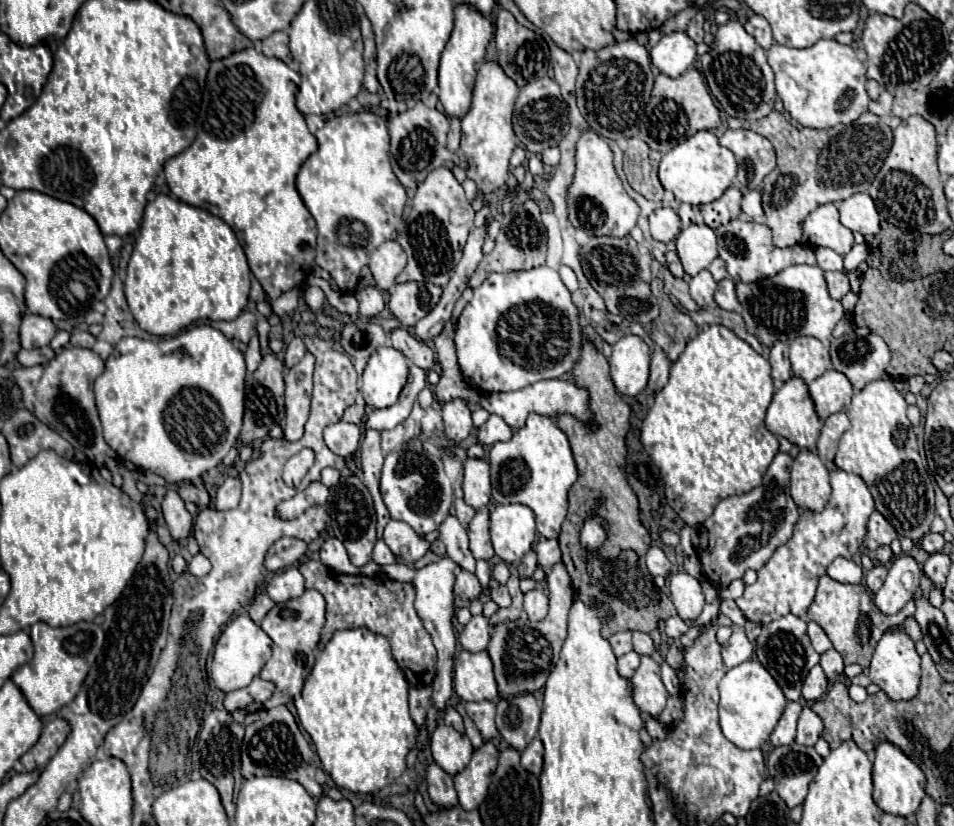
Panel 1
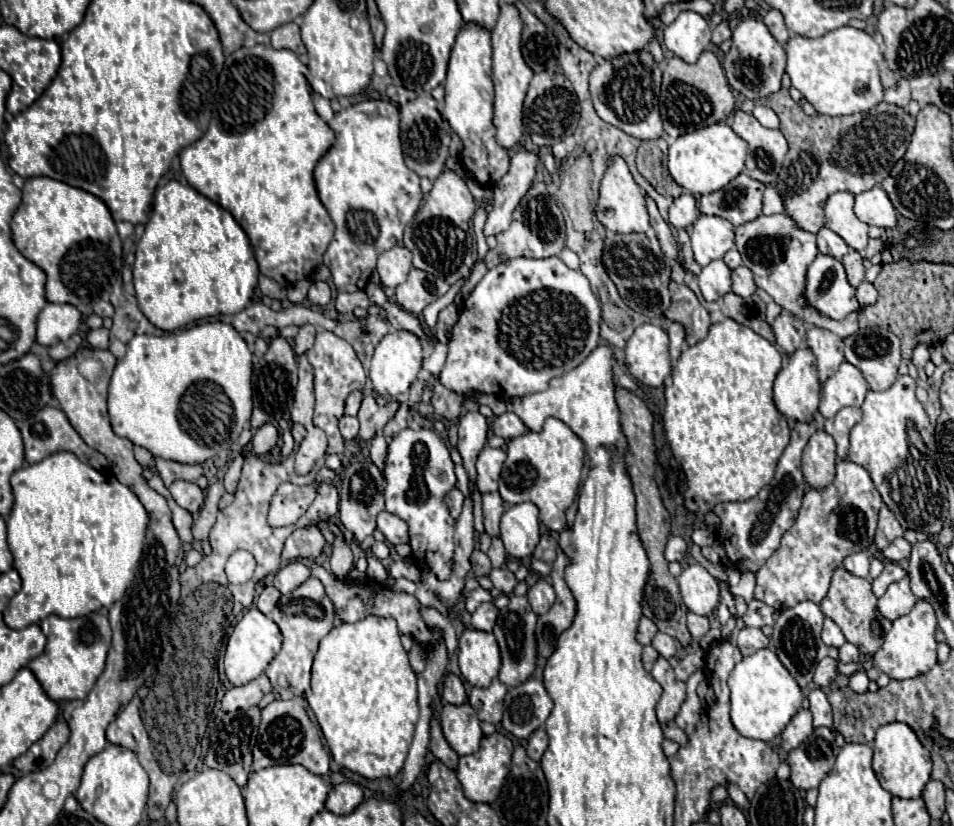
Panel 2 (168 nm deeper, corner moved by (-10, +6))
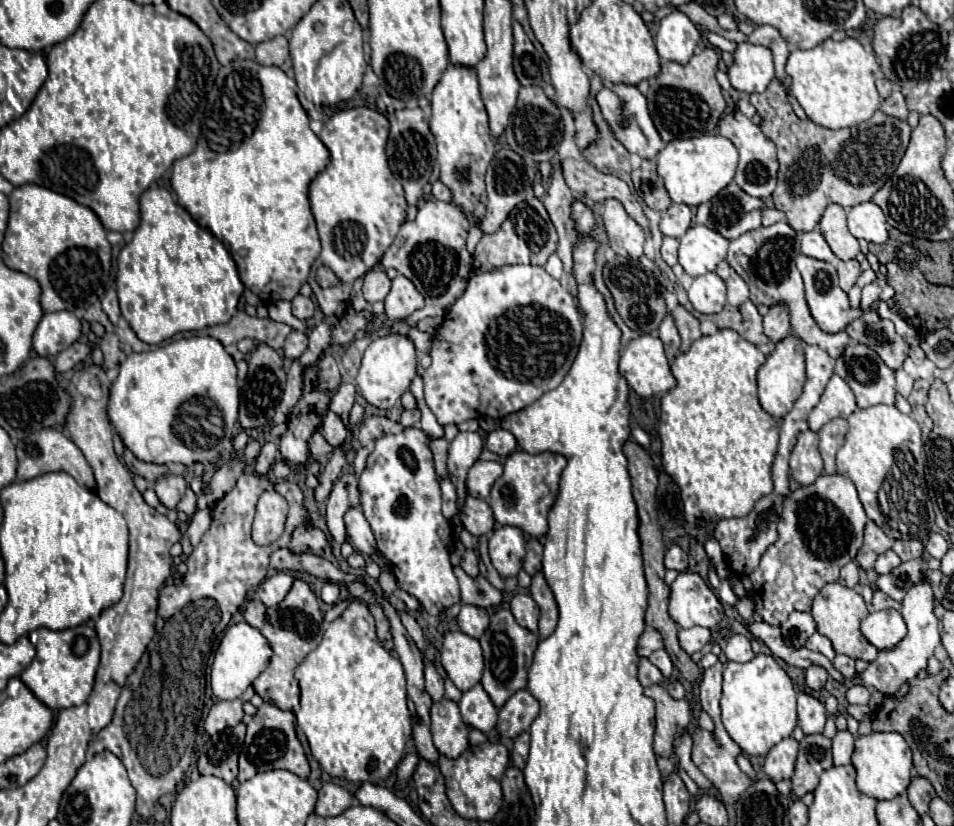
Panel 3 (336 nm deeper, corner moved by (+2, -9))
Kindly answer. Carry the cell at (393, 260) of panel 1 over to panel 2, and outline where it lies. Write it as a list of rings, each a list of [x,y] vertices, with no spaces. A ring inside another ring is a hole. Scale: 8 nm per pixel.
[[[394,246],[392,250],[382,252],[382,256],[378,256],[376,270],[378,270],[384,286],[396,288],[398,284],[402,284],[410,272],[410,268],[412,268],[412,254],[404,246]]]

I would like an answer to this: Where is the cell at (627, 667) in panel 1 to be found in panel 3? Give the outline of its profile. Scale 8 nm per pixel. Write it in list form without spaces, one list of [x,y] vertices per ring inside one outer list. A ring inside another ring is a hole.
[[[642,657],[640,663],[638,663],[638,679],[640,679],[642,687],[654,685],[654,683],[660,683],[660,685],[662,685],[662,681],[664,681],[662,673],[660,673],[648,659],[644,659],[644,657]]]

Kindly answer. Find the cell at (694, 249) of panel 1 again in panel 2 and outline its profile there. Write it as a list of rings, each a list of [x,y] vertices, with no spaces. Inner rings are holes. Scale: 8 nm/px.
[[[700,216],[690,228],[690,238],[694,260],[706,266],[734,248],[734,226],[720,216]]]

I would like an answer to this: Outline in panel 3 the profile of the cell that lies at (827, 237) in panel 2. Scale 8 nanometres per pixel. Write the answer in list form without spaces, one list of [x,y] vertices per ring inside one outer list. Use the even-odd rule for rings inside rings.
[[[818,229],[802,235],[802,253],[808,257],[820,259],[820,261],[828,261],[828,263],[836,261],[836,255],[830,251],[828,243],[824,241],[824,237]]]

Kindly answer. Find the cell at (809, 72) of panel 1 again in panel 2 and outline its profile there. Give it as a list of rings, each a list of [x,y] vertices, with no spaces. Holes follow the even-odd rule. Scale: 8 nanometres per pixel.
[[[842,26],[820,38],[794,36],[794,38],[790,38],[790,42],[786,46],[786,54],[788,54],[786,72],[790,74],[792,86],[804,94],[804,98],[816,108],[818,114],[846,116],[846,114],[866,112],[882,102],[884,88],[880,82],[880,62],[884,58],[882,58],[880,46],[868,32],[852,28],[852,26]]]

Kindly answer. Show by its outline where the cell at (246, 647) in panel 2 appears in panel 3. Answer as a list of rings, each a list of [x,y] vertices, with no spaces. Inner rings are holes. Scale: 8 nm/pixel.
[[[246,621],[236,623],[232,627],[228,627],[228,631],[224,633],[216,653],[214,653],[214,663],[212,663],[212,693],[218,699],[238,699],[250,685],[252,681],[268,667],[272,657],[272,649],[266,641],[266,637],[250,627]]]

